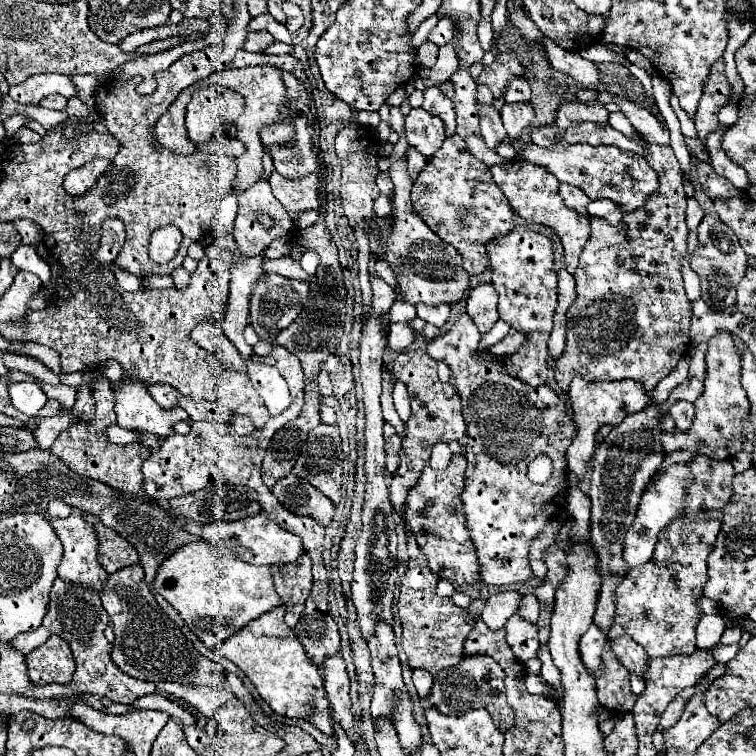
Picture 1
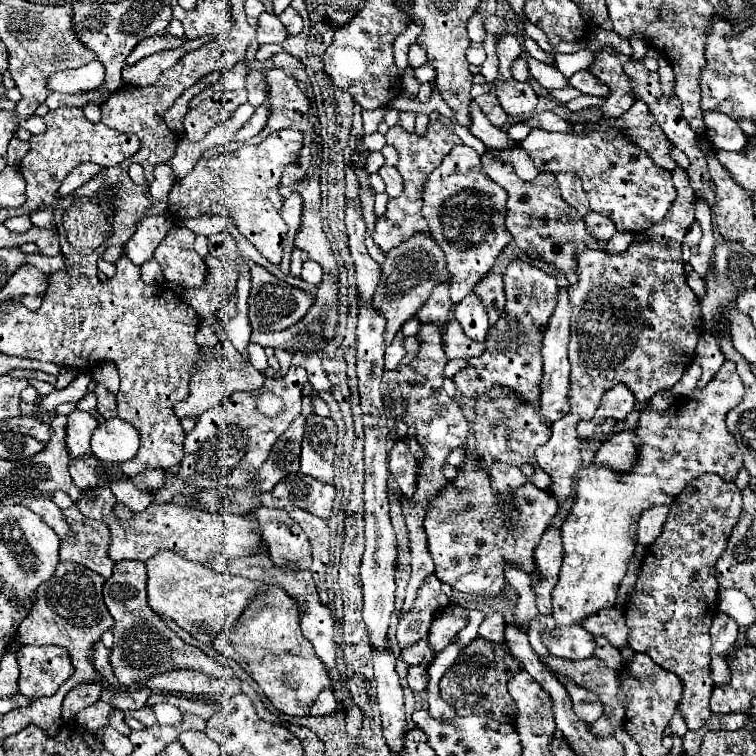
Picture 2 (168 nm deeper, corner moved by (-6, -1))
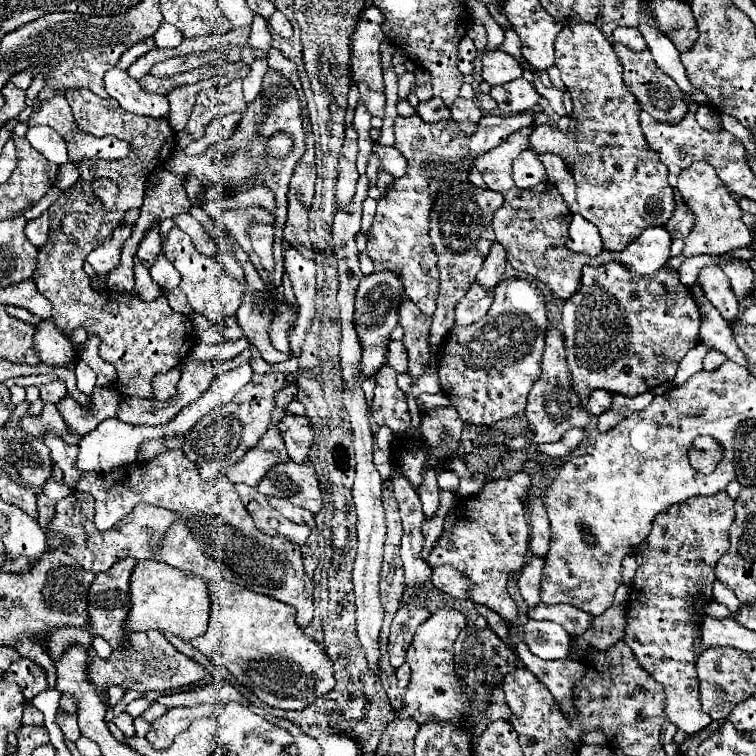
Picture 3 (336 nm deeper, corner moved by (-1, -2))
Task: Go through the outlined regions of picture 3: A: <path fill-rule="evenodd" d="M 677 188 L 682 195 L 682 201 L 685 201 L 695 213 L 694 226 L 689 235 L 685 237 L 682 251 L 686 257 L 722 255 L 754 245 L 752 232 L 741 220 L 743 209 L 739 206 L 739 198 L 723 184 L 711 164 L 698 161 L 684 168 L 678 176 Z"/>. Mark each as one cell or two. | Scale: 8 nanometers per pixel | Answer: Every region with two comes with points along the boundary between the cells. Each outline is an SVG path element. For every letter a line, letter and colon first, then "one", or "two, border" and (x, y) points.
A: one

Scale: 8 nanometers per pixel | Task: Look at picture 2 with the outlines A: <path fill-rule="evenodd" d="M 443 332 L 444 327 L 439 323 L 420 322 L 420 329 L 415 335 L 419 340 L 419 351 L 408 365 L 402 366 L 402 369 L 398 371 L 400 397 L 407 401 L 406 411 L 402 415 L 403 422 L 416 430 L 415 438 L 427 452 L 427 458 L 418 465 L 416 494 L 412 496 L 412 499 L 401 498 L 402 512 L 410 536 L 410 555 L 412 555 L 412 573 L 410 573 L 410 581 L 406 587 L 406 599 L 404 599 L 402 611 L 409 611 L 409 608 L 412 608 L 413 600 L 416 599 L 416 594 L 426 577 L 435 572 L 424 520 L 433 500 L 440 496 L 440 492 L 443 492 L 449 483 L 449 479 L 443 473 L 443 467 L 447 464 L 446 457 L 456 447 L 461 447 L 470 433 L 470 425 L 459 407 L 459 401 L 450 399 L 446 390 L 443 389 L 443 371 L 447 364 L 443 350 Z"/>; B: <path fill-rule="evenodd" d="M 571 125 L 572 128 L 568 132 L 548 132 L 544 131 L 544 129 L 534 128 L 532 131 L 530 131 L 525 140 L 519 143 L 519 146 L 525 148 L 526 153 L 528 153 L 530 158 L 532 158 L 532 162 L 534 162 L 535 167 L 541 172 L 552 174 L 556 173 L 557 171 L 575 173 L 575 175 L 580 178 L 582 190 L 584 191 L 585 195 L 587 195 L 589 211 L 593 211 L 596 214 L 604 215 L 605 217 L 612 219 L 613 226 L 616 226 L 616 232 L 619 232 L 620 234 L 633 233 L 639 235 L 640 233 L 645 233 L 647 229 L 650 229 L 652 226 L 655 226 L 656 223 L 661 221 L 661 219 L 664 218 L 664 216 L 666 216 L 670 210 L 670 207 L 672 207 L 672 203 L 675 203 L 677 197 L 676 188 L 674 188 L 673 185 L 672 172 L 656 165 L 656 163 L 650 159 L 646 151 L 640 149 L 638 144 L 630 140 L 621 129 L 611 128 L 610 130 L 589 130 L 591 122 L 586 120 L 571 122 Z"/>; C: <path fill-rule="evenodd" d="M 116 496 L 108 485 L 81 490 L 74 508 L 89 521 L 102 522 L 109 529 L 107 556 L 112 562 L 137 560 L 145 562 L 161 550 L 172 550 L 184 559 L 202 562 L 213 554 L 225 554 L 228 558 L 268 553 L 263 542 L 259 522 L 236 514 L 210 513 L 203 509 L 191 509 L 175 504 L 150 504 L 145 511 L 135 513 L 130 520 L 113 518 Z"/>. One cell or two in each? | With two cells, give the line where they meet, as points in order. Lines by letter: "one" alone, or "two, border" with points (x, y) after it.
A: one
B: one
C: one

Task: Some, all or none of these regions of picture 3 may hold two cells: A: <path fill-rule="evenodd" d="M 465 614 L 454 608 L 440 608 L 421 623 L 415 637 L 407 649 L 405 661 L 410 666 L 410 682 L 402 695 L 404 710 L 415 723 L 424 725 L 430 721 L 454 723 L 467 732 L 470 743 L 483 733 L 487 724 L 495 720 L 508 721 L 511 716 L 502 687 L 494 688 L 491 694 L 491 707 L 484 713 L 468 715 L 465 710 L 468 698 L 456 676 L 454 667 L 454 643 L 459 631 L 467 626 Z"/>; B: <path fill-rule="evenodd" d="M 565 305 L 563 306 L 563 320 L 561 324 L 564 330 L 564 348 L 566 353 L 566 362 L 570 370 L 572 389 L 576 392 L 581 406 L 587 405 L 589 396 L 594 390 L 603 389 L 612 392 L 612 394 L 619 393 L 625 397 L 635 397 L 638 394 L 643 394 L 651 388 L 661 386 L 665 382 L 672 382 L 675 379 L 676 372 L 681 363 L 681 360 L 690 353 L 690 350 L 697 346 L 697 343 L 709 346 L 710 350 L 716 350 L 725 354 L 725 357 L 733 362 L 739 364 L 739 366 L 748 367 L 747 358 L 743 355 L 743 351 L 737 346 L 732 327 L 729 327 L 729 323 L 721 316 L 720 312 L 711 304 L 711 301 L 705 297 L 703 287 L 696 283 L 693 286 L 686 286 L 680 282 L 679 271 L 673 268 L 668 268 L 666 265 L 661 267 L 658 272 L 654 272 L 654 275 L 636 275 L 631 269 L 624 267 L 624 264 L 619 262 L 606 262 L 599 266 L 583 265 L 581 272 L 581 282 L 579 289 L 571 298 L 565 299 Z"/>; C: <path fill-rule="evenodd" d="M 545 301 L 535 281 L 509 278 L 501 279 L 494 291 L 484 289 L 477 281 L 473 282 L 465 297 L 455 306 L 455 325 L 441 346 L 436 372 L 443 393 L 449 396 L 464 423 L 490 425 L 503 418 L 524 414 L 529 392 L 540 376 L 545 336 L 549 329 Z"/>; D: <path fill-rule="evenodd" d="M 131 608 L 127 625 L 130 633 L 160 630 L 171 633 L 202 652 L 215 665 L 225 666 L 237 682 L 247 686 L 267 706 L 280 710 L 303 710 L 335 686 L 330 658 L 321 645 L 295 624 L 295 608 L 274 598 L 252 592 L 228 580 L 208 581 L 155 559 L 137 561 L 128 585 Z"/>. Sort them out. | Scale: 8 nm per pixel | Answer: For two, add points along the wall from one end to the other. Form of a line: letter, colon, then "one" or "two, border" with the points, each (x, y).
A: one
B: two, border (690, 287), (689, 289), (699, 310), (698, 339), (700, 342)
C: two, border (494, 291), (492, 302), (481, 319), (467, 326), (455, 325)
D: two, border (209, 582), (207, 590), (210, 595), (211, 606), (207, 626), (203, 633), (190, 642)

